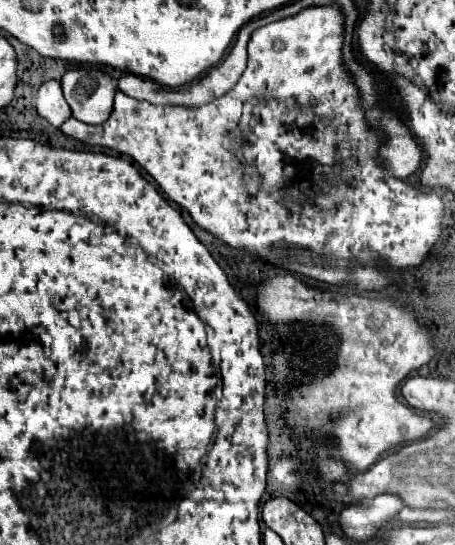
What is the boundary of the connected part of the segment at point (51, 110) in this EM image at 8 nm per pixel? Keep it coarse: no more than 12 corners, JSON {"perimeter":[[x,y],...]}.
{"perimeter":[[61,84],[39,88],[35,108],[55,128],[71,118]]}

